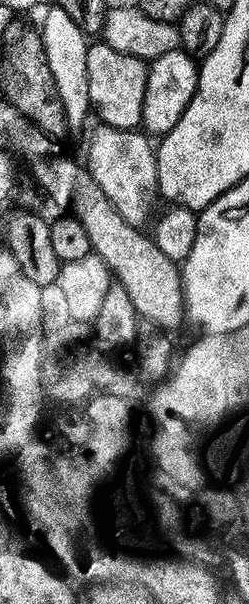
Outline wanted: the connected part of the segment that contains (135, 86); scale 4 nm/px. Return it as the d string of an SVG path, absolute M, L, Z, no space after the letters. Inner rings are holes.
M95 41L87 48L87 64L89 65L89 97L91 98L92 112L97 116L99 114L98 122L105 126L115 126L117 129L136 130L143 122L143 106L145 105L145 89L147 88L147 69L148 64L144 60L133 57L129 53L121 53L117 49L113 49L102 41Z

